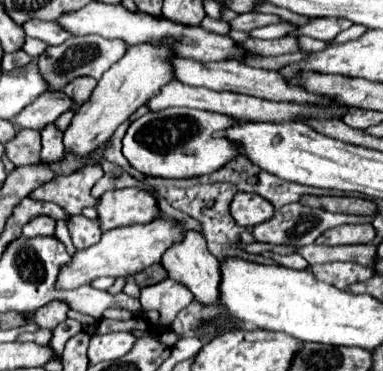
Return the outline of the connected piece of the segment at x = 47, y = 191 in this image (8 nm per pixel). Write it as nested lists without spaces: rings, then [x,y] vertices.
[[[89,166],[81,168],[81,172],[75,172],[73,176],[53,178],[41,188],[33,190],[35,200],[43,202],[55,202],[63,206],[71,216],[81,214],[85,206],[95,206],[97,200],[91,196],[93,184],[103,176],[101,166]]]

